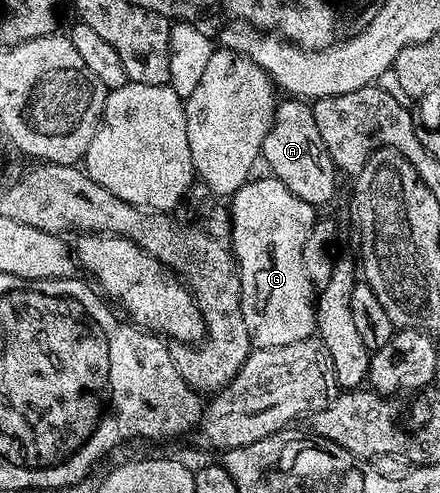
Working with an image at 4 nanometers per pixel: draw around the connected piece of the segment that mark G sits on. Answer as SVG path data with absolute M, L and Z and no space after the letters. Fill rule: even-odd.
M264 174L261 180L249 179L230 197L230 215L232 251L236 257L236 271L240 273L240 309L253 345L277 348L309 339L316 330L316 305L312 283L302 266L302 246L306 246L310 226L318 219L317 209L310 202L302 202L298 194L290 194L275 176Z

